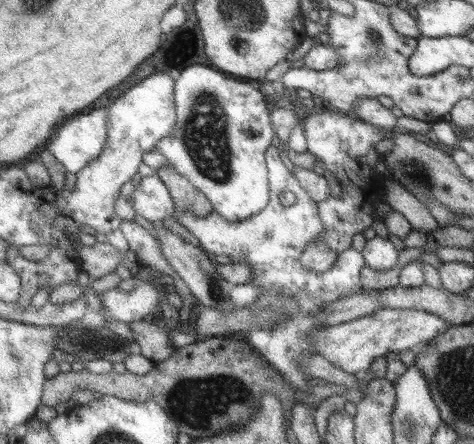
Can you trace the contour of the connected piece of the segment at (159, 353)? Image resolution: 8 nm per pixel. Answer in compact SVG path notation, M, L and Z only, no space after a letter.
M160 320L148 323L146 321L132 321L128 323L136 348L140 354L154 363L165 361L173 355L175 350L167 329Z

